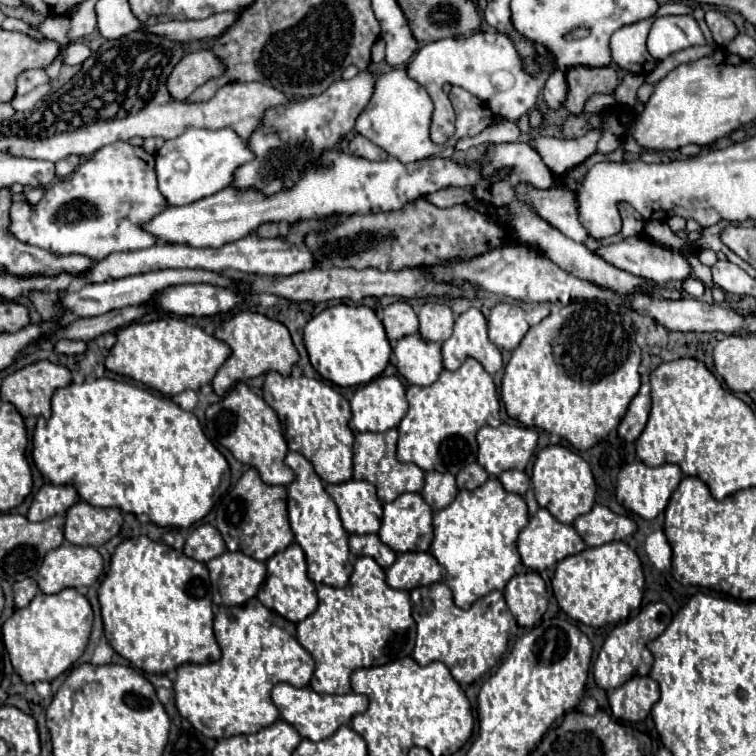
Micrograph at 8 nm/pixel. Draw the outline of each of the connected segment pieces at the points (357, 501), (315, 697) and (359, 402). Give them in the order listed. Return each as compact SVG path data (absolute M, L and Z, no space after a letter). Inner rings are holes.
M350 479L346 483L326 485L326 491L338 505L342 525L348 533L378 533L382 523L382 503L372 483Z
M278 683L272 689L272 701L278 707L284 721L296 727L300 737L310 741L322 741L330 737L338 727L348 725L354 715L364 713L368 709L368 697L358 693L346 693L346 695L320 695L312 691L310 687L292 687L288 683Z
M380 375L356 389L352 401L352 431L388 431L398 427L408 411L406 389L398 377Z

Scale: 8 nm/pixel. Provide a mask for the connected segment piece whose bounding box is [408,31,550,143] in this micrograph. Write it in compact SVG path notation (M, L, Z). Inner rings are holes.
M478 31L464 39L446 37L426 43L408 63L408 75L412 75L412 79L416 79L420 85L428 87L436 105L430 125L430 137L434 143L446 143L452 137L456 115L452 105L448 103L446 93L442 91L444 83L452 83L470 91L472 95L482 99L496 115L502 115L508 121L518 121L536 105L536 99L550 75L550 67L544 63L544 59L540 59L540 75L532 79L532 75L524 75L520 57L516 55L516 47L512 47L512 41L506 35L500 35L496 31Z

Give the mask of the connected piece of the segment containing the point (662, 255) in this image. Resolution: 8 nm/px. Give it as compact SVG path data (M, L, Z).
M626 237L620 243L610 243L610 245L602 245L594 251L600 259L604 259L606 263L624 269L632 275L640 275L646 279L652 279L656 283L670 283L670 281L684 281L686 277L690 277L690 265L686 263L686 259L682 255L678 255L676 251L664 249L662 245L654 243L648 237Z

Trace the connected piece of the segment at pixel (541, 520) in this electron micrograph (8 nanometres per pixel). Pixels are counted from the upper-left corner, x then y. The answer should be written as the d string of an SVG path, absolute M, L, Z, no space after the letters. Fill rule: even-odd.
M538 509L538 513L530 519L528 527L518 537L518 551L520 551L522 563L532 571L544 571L546 567L558 563L560 559L568 555L576 555L584 549L586 549L586 543L576 533L576 529L572 525L564 525L556 521L548 509Z

